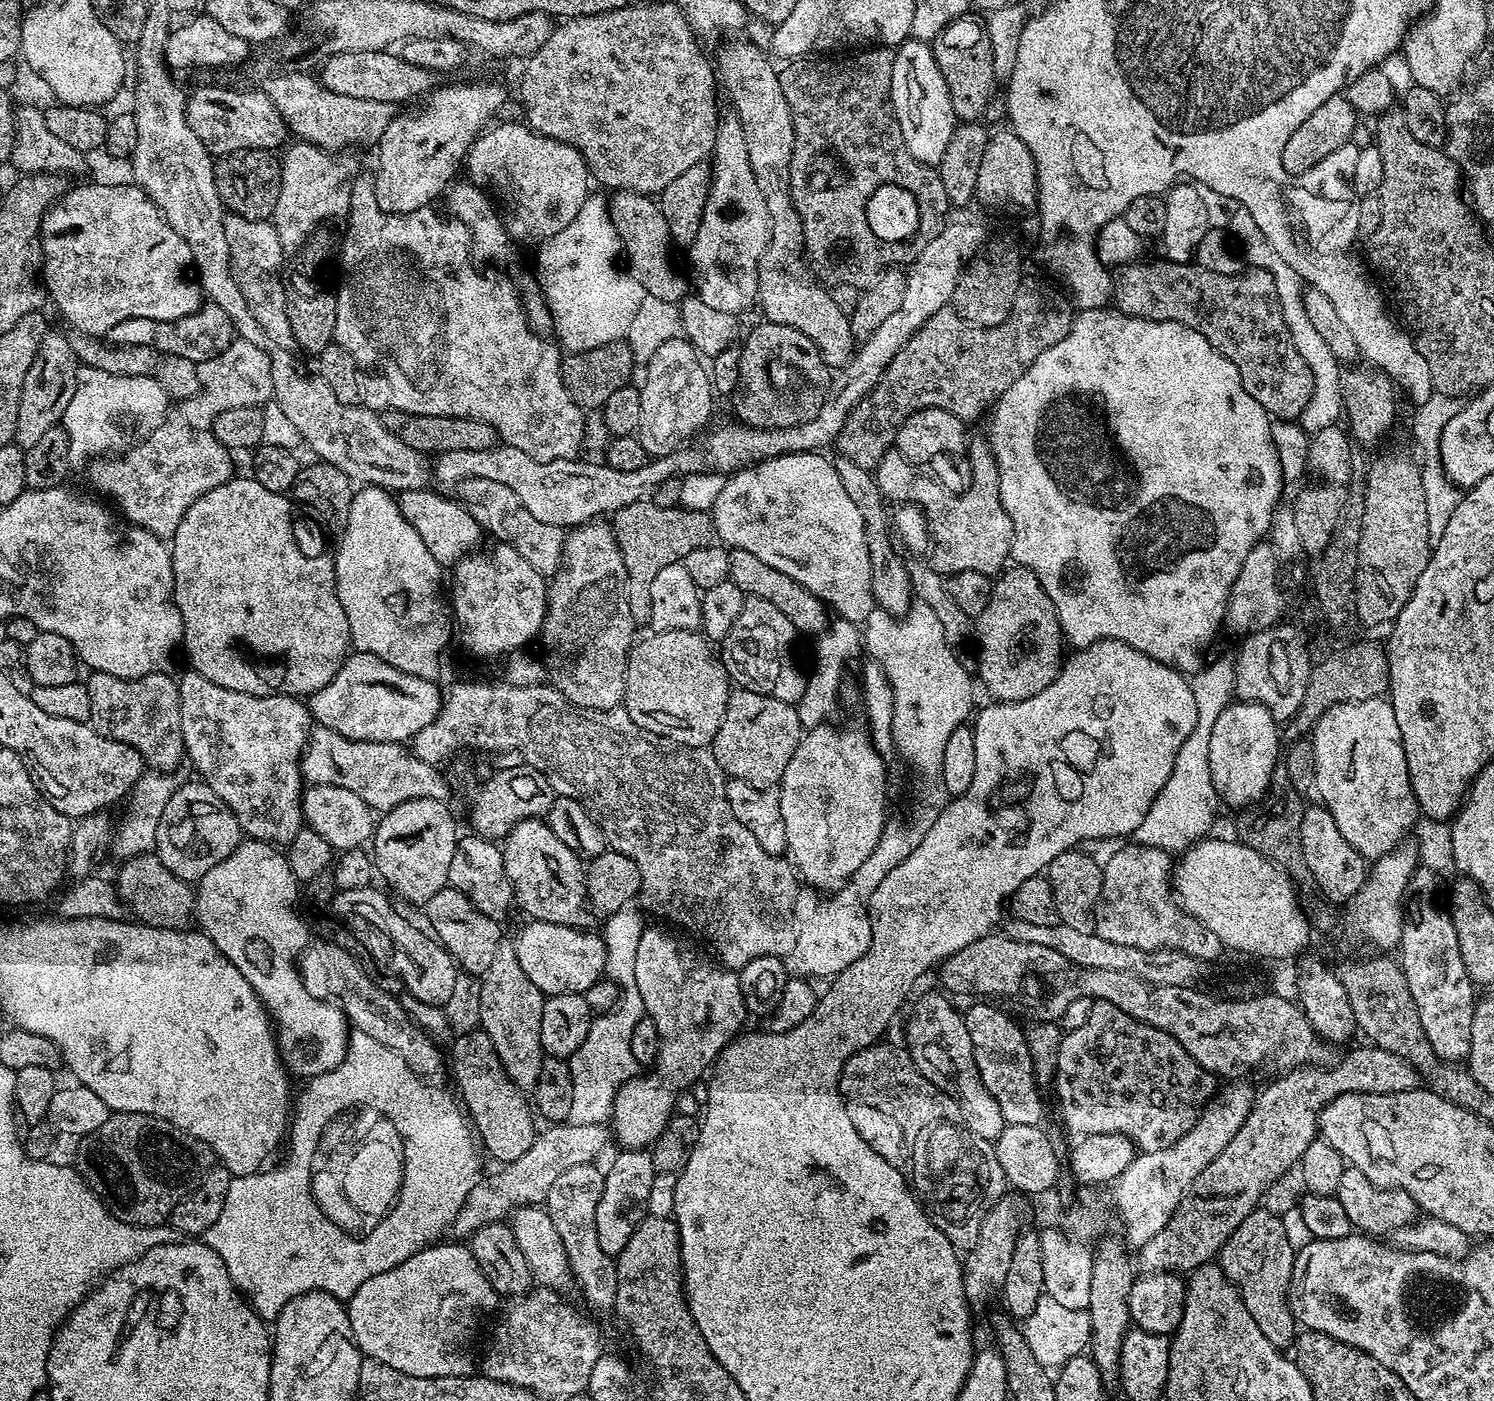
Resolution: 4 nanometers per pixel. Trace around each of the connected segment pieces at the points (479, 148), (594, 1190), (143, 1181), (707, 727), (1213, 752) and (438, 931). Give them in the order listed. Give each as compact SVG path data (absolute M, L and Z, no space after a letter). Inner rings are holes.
M497 123L476 137L466 157L467 179L478 188L491 189L494 196L496 191L495 199L502 208L504 203L508 235L515 241L543 242L566 230L582 210L590 195L588 167L572 144L558 142L533 132L527 123L519 123Z
M595 1163L573 1166L555 1180L550 1186L550 1194L546 1201L546 1211L554 1222L559 1237L565 1247L569 1260L571 1279L584 1291L584 1296L592 1304L600 1308L611 1309L616 1303L616 1261L604 1253L598 1246L598 1198L602 1198L604 1172L596 1169Z
M112 1112L98 1130L85 1132L79 1139L76 1171L114 1218L134 1226L165 1223L193 1182L199 1182L218 1160L203 1140L166 1122L163 1116L141 1112Z
M666 630L646 637L649 645L633 652L639 666L625 678L622 706L638 726L654 734L695 748L711 745L730 695L725 661L712 653L713 645L700 630Z
M1231 702L1221 714L1210 735L1209 762L1212 785L1219 799L1244 800L1245 805L1264 799L1269 791L1272 771L1282 760L1278 722L1261 704Z
M446 886L434 894L423 904L426 918L430 918L430 926L434 926L434 937L441 946L452 955L452 959L465 973L479 978L486 970L490 970L490 962L494 951L494 939L492 940L493 917L482 914L482 910L475 908L458 890Z

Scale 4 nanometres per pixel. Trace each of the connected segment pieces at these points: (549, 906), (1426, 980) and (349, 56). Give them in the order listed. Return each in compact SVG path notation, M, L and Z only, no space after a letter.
M543 819L518 821L508 835L502 840L506 878L512 883L512 894L515 903L525 912L525 917L554 922L558 926L587 929L591 920L594 920L588 903L588 878L586 875L585 861L566 842L561 842L558 834L550 830L550 826Z
M1417 867L1413 876L1409 880L1409 885L1406 886L1404 899L1404 925L1402 926L1402 934L1400 945L1398 947L1398 963L1404 972L1406 982L1410 986L1410 994L1414 998L1414 1006L1418 1006L1418 1018L1422 1018L1422 1030L1426 1030L1426 1039L1430 1041L1430 1046L1434 1046L1434 1054L1438 1054L1438 1058L1449 1060L1452 1064L1458 1064L1467 1061L1470 1054L1470 1026L1474 1026L1474 1010L1476 1009L1477 993L1474 994L1474 985L1470 974L1466 974L1466 966L1462 962L1462 950L1458 950L1458 934L1454 930L1454 922L1446 907L1446 884L1442 877L1434 870L1426 867Z
M385 50L383 52L334 52L325 60L328 61L321 66L320 72L318 71L318 79L320 83L326 86L326 90L334 90L334 94L346 94L346 98L366 98L370 102L386 102L387 104L400 106L403 105L403 100L412 100L415 96L420 96L419 98L425 97L433 88L437 87L438 84L437 73L426 70L422 66L414 66L414 62L406 62L399 54L392 50Z

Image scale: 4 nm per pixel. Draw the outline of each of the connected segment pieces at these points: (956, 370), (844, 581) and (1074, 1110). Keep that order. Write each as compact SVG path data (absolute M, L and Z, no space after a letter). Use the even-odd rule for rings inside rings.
M1034 285L1024 289L1022 298L1016 304L1015 315L989 328L964 320L951 306L939 310L894 355L877 385L849 410L834 443L836 448L840 447L839 455L850 458L850 462L858 466L875 470L880 459L895 445L896 432L902 422L910 418L910 414L927 408L941 408L965 422L978 419L984 411L985 415L1000 401L1002 394L1006 394L1006 390L1010 390L1010 386L1014 386L1014 382L1018 382L1022 374L1038 362L1041 354L1046 354L1050 346L1058 346L1058 342L1066 338L1074 319L1074 314L1068 311L1071 302L1071 299L1062 300L1060 296L1053 295L1048 288Z
M819 451L782 454L780 457L772 457L760 463L749 464L740 468L739 471L732 472L725 479L722 490L718 494L714 506L710 509L712 524L716 527L716 535L721 545L732 550L746 550L747 553L754 554L759 560L766 562L767 566L772 566L774 569L788 574L790 578L804 586L807 591L819 597L825 605L828 605L831 600L841 600L843 615L851 624L860 626L870 618L872 611L877 608L872 589L872 563L866 546L866 530L862 522L862 514L858 514L858 506L854 506L853 500L846 495L846 490L842 486L842 478L838 478L835 463L820 455L824 454Z
M1097 1000L1091 1006L1088 1017L1073 1032L1065 1031L1061 1038L1054 1083L1061 1122L1070 1131L1077 1132L1075 1135L1080 1138L1094 1134L1122 1134L1130 1138L1140 1152L1174 1146L1174 1142L1198 1122L1215 1097L1217 1077L1207 1072L1170 1034L1130 1018L1130 1014L1105 1000Z

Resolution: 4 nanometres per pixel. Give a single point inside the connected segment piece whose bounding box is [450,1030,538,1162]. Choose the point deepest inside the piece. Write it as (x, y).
(501, 1118)

